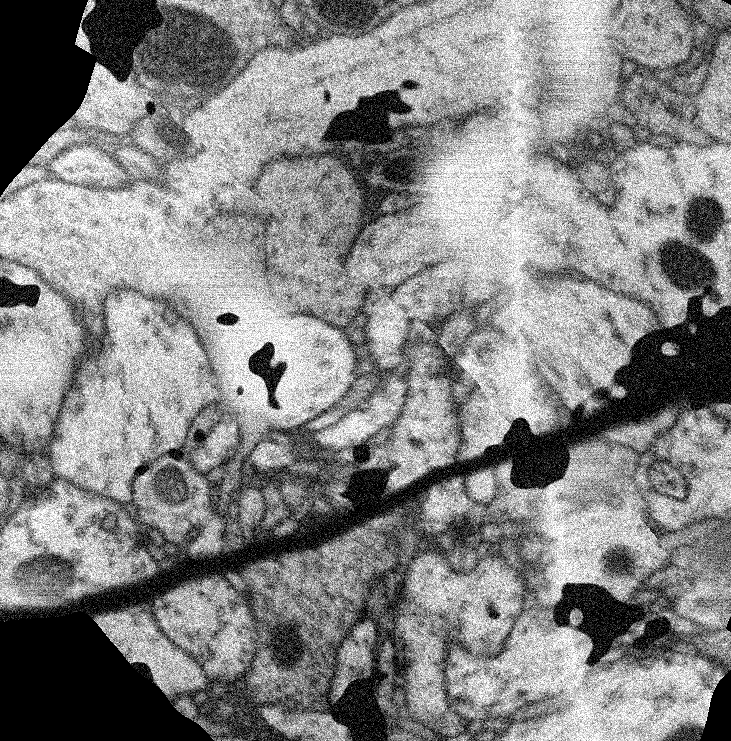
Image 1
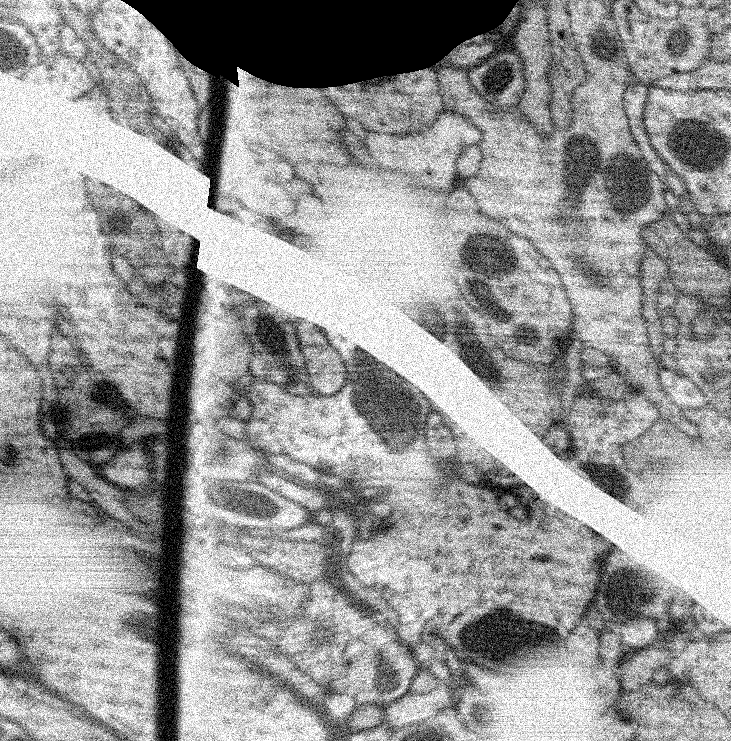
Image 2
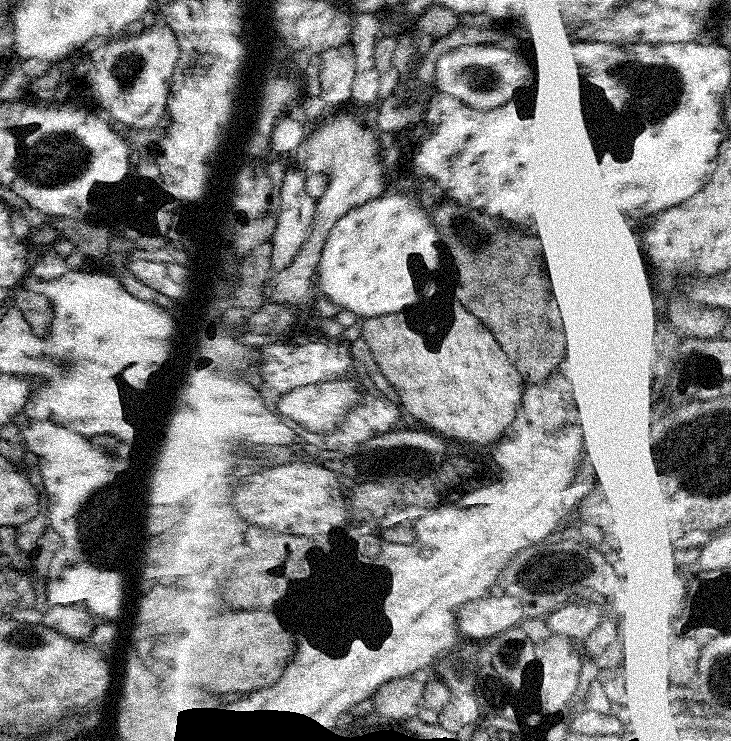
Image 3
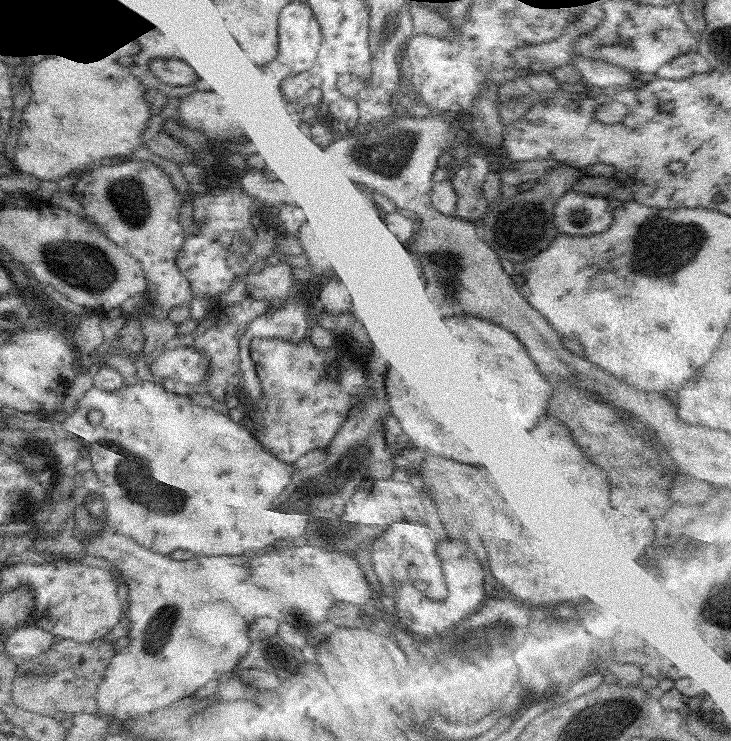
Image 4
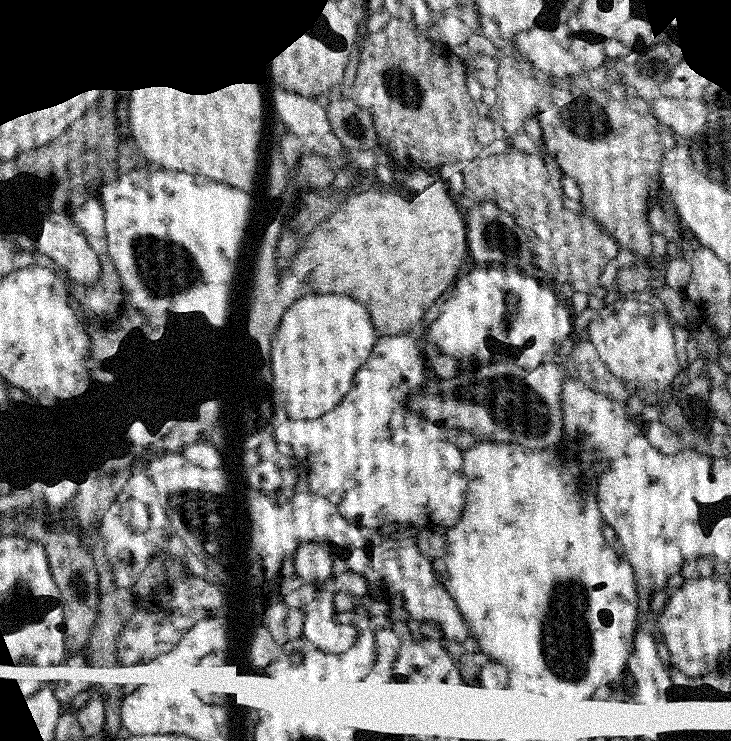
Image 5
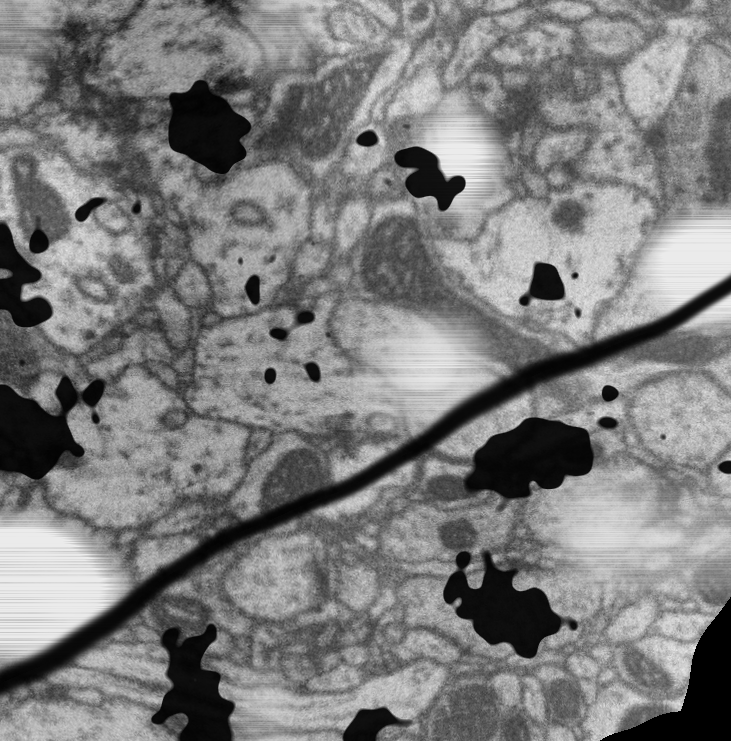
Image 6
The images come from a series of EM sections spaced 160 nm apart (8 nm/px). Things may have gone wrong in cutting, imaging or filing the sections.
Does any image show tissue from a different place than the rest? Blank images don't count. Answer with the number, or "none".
2

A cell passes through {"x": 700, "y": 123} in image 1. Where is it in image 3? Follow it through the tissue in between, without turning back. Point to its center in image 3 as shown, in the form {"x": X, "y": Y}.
{"x": 145, "y": 718}

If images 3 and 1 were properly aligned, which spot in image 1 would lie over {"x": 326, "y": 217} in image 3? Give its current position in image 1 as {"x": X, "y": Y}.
{"x": 328, "y": 433}

